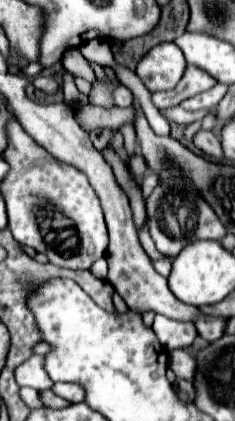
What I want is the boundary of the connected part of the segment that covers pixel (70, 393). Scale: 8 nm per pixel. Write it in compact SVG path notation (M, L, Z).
M56 383L56 385L52 387L52 391L54 391L58 397L62 397L62 399L66 399L66 401L70 401L70 403L80 403L80 401L84 401L84 387L78 385L78 383Z

